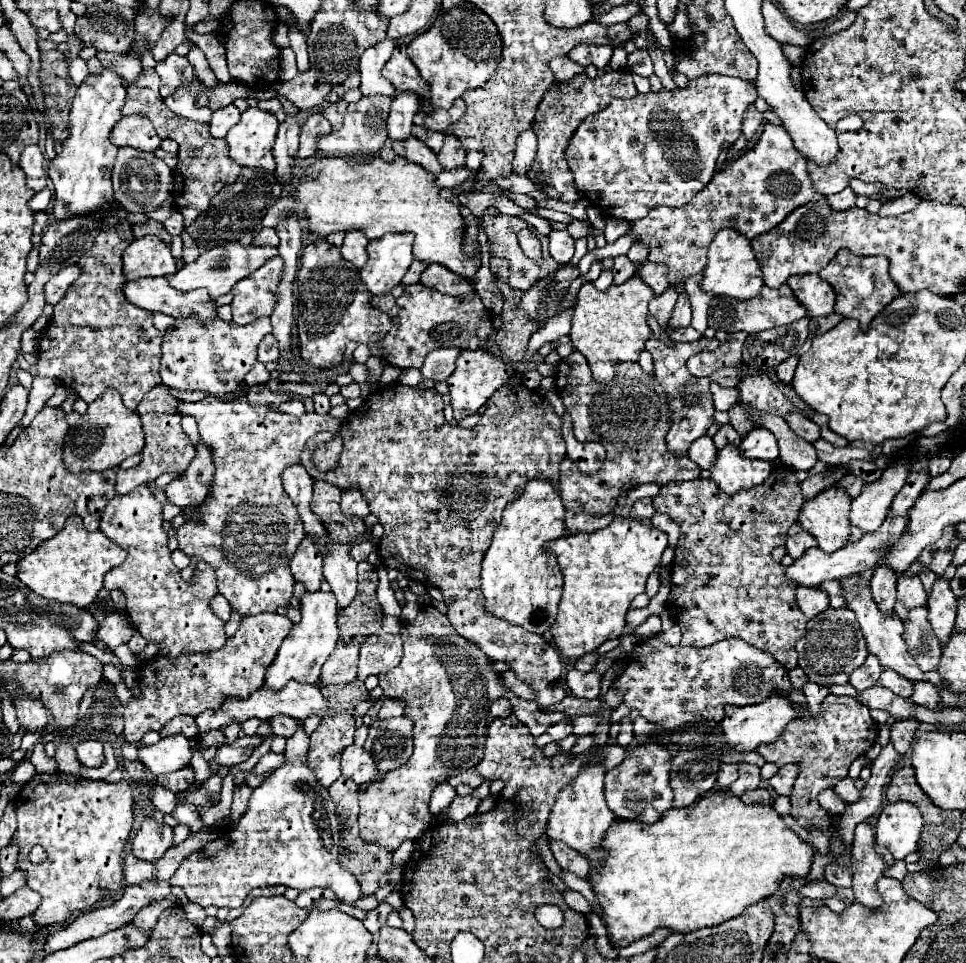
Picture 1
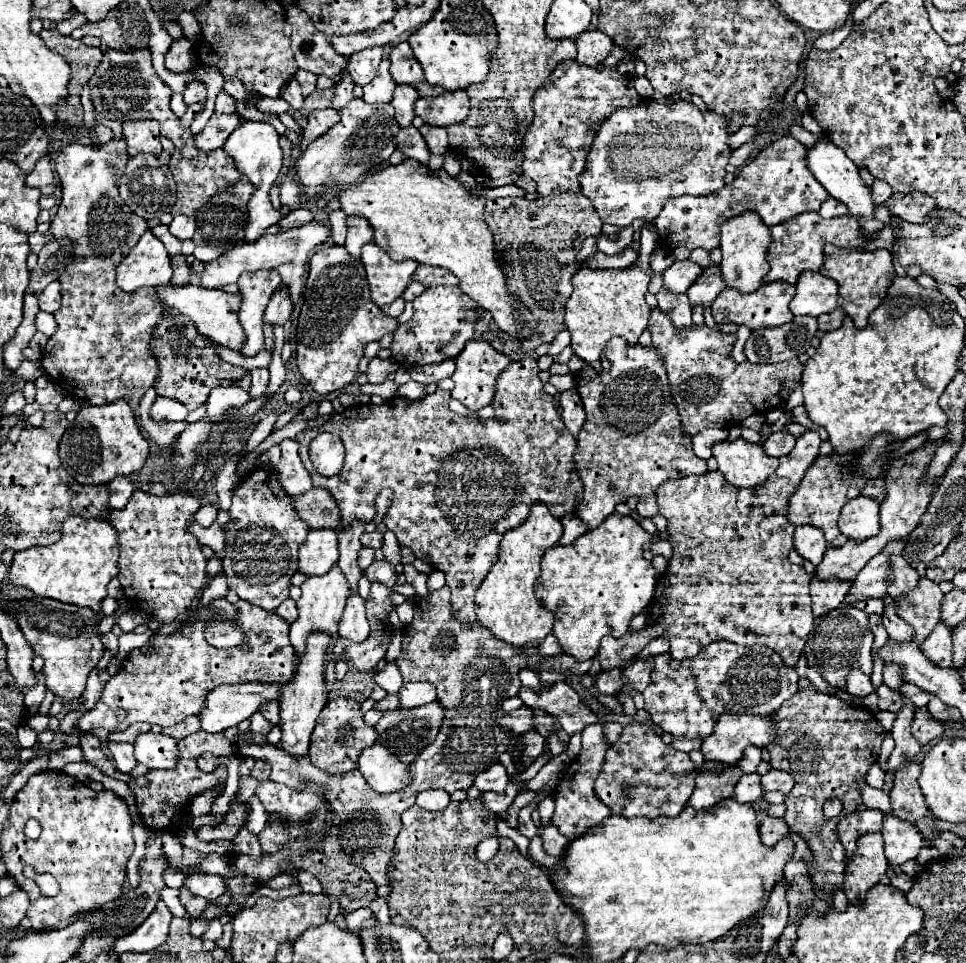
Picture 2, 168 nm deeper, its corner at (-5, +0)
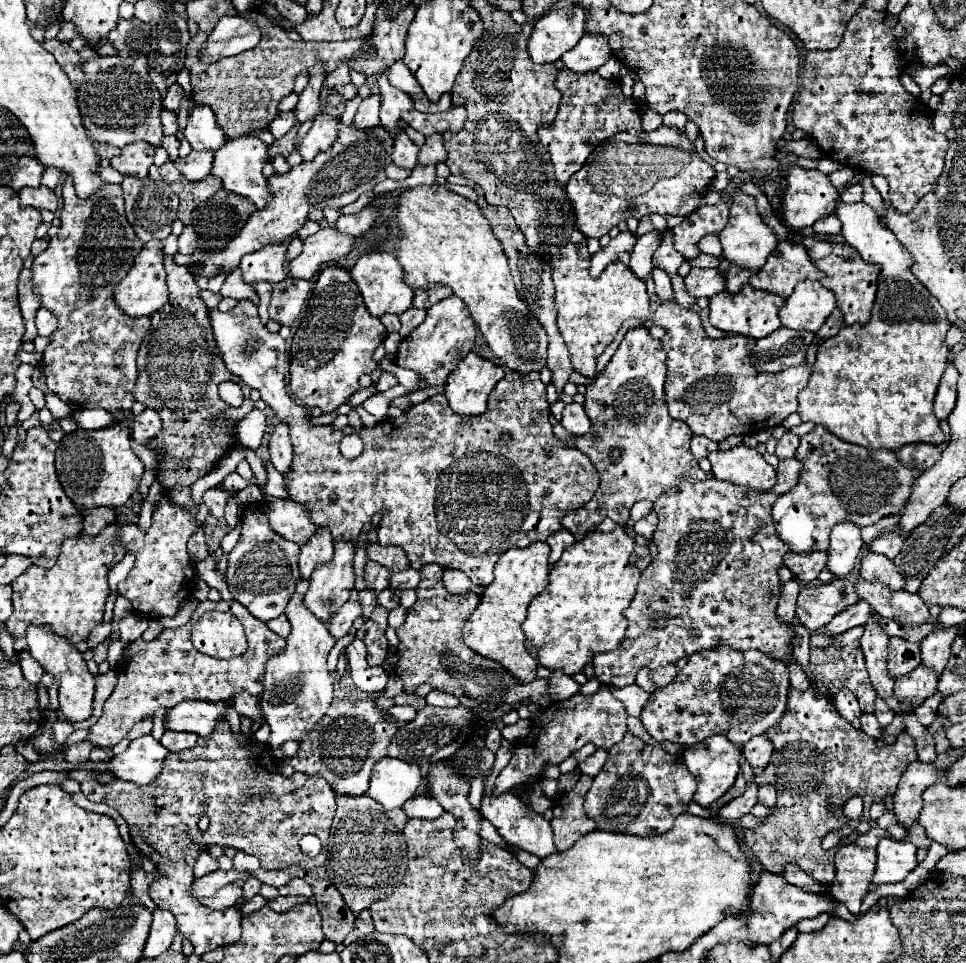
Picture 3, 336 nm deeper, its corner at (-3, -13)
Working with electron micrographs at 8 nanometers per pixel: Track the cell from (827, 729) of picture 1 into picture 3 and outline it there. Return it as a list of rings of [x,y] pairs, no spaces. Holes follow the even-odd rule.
[[[813,687],[807,691],[789,689],[789,707],[767,735],[775,749],[769,765],[755,777],[755,783],[777,787],[777,807],[769,811],[763,823],[759,821],[757,827],[747,829],[747,833],[743,831],[743,843],[771,873],[781,875],[787,863],[795,863],[813,879],[831,885],[835,877],[835,847],[825,851],[821,847],[823,837],[837,829],[843,835],[843,843],[857,839],[859,821],[847,819],[843,805],[851,797],[877,801],[893,795],[901,773],[917,759],[915,739],[901,733],[895,745],[877,747],[873,737],[855,729],[833,709],[831,697]]]

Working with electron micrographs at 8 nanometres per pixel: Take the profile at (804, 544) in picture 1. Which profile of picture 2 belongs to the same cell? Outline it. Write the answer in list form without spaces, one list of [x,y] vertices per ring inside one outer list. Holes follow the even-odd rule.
[[[797,526],[795,536],[793,536],[793,546],[811,564],[819,564],[823,558],[823,552],[827,548],[825,536],[819,528],[815,526]]]

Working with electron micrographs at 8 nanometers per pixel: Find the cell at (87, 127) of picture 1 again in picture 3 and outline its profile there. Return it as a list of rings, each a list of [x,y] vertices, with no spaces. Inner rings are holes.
[[[67,177],[63,185],[63,211],[61,211],[61,227],[57,237],[51,237],[49,247],[39,253],[33,261],[33,291],[37,293],[41,305],[49,309],[57,321],[57,331],[49,337],[49,345],[43,351],[43,375],[47,379],[49,391],[53,391],[65,403],[79,405],[83,409],[101,407],[109,411],[117,421],[125,421],[131,417],[131,405],[135,403],[131,389],[137,381],[137,367],[135,357],[145,333],[151,327],[149,317],[131,319],[119,311],[113,301],[113,287],[127,275],[133,259],[141,251],[143,243],[137,239],[133,227],[125,219],[123,211],[123,197],[121,185],[105,183],[97,197],[107,201],[91,201],[91,199],[77,199],[73,181]]]

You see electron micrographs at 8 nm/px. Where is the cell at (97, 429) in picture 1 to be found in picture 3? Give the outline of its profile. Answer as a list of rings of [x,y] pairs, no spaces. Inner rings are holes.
[[[111,425],[97,431],[73,431],[57,443],[55,469],[65,495],[77,509],[93,507],[121,507],[137,491],[143,463],[131,449],[131,435],[125,425]]]

